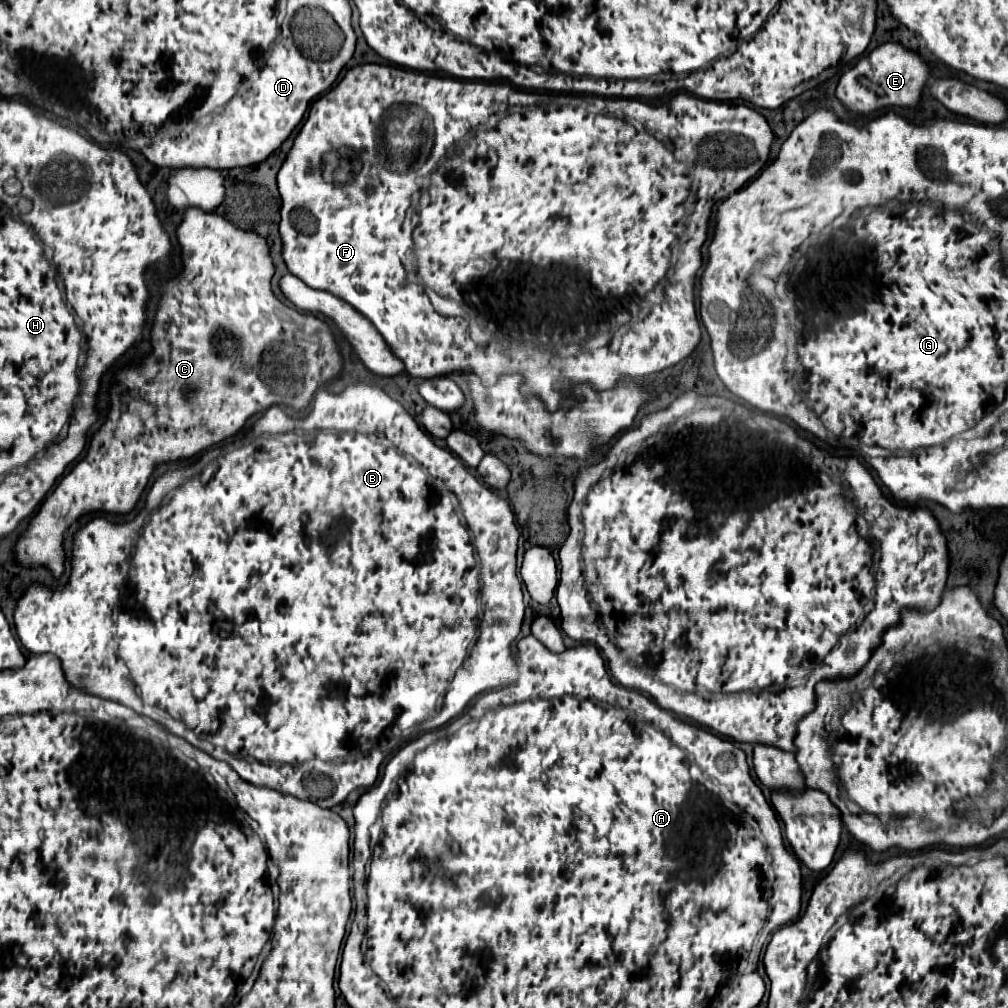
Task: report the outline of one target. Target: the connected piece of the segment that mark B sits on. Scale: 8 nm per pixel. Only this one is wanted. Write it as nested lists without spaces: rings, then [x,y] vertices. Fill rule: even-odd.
[[[352,382],[346,384],[340,392],[320,388],[306,418],[290,418],[280,406],[272,406],[247,432],[246,440],[240,440],[240,444],[228,442],[220,448],[204,452],[200,456],[200,460],[204,462],[202,466],[198,466],[196,462],[192,462],[194,466],[171,465],[160,478],[156,478],[144,506],[132,520],[112,524],[110,520],[96,516],[86,526],[82,526],[72,540],[70,580],[64,586],[46,586],[42,582],[32,582],[18,600],[14,612],[16,634],[20,644],[28,652],[56,654],[72,686],[100,698],[116,700],[124,706],[130,706],[138,714],[160,722],[172,734],[186,738],[192,746],[208,752],[218,760],[228,762],[232,770],[242,776],[242,780],[256,786],[268,786],[302,800],[310,800],[320,808],[332,808],[344,802],[354,788],[370,788],[376,782],[380,764],[390,754],[390,750],[396,750],[404,746],[412,736],[418,738],[418,734],[430,730],[424,726],[424,722],[438,714],[436,710],[442,698],[444,702],[440,714],[448,722],[460,716],[474,696],[500,686],[508,686],[518,680],[520,670],[512,654],[512,644],[520,634],[526,608],[522,583],[516,576],[516,550],[520,530],[514,522],[514,512],[510,504],[494,494],[486,484],[478,482],[464,468],[464,462],[460,462],[460,458],[456,458],[450,450],[438,448],[400,403],[392,400],[380,386],[374,384]],[[130,548],[134,550],[128,560],[130,570],[124,571]]]

